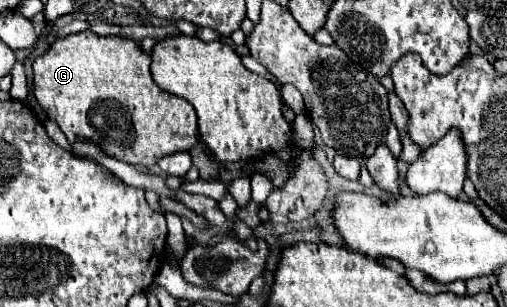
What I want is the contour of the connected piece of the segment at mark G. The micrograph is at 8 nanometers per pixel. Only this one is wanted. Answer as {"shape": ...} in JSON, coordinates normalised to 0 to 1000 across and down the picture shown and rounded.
{"shape":[[[150,104],[110,130],[99,163],[67,202],[67,313],[99,391],[114,397],[134,463],[170,456],[193,469],[237,528],[304,541],[320,508],[375,489],[391,456],[391,391],[375,332],[316,293],[296,248],[296,176],[280,169],[268,130],[233,117],[189,117],[185,104]]]}

